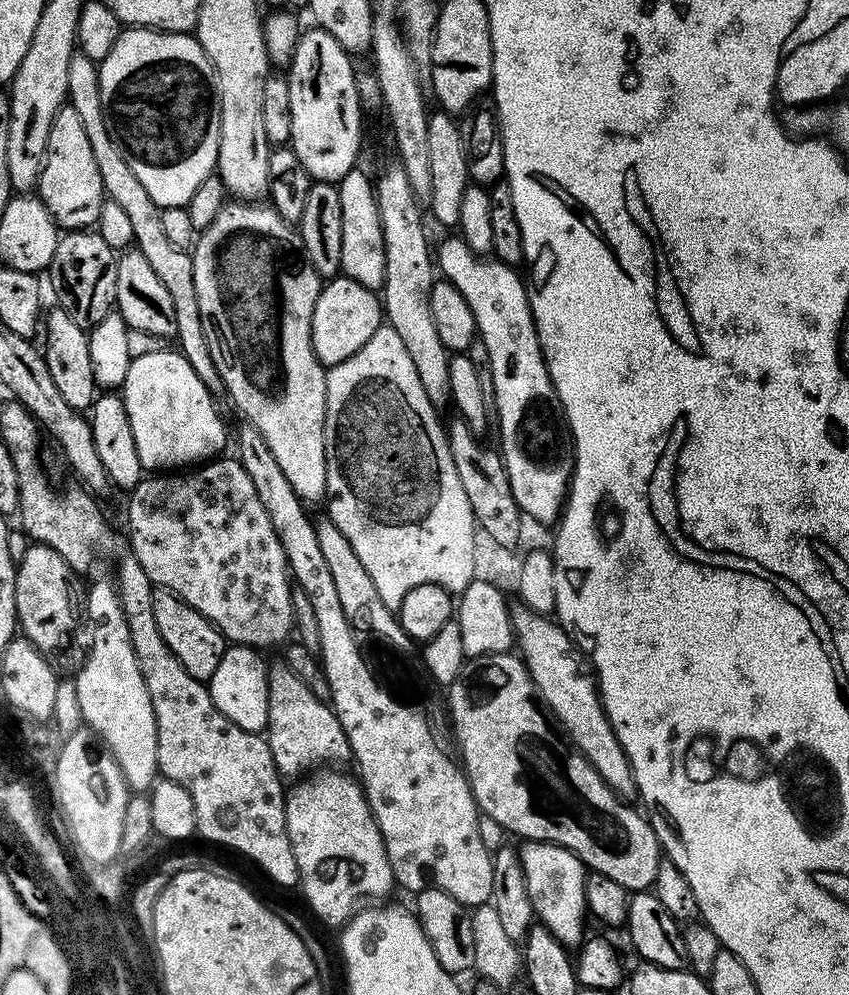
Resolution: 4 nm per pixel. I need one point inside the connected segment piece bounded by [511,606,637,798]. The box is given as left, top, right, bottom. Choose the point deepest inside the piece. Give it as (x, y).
(563, 685)

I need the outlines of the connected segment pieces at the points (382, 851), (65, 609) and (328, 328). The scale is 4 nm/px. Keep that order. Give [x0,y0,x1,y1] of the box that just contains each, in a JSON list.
[[284,770,394,924],[14,543,82,654],[312,274,382,366]]

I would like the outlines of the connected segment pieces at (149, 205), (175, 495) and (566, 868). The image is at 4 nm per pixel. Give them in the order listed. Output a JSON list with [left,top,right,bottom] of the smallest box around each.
[[66,50,224,394],[128,459,294,650],[519,840,588,946]]

